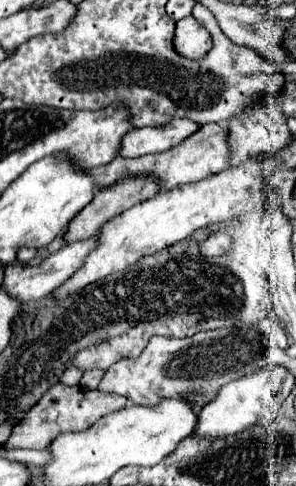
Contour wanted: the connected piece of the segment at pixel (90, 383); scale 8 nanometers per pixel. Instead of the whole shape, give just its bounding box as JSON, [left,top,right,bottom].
[80,369,104,389]

